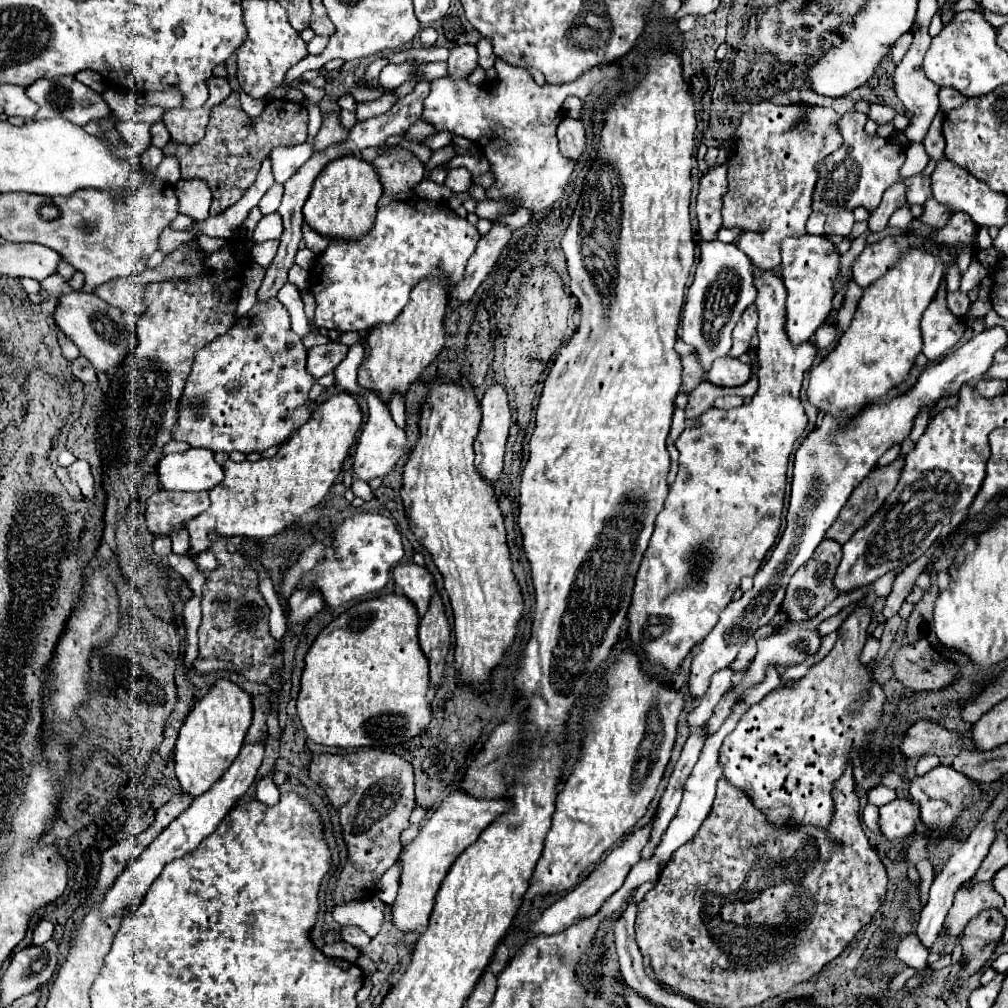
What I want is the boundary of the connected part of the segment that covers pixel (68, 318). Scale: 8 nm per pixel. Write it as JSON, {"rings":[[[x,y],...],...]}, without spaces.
{"rings":[[[70,290],[62,294],[56,304],[54,322],[60,326],[66,338],[70,338],[80,348],[80,354],[88,358],[92,366],[100,372],[106,372],[108,368],[122,362],[126,354],[132,354],[136,348],[134,328],[122,318],[122,312],[118,308],[108,306],[96,294],[78,292],[78,290]]]}

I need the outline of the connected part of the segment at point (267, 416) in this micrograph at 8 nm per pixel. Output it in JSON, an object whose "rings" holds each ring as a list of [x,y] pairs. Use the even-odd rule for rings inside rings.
{"rings":[[[274,298],[256,302],[254,308],[242,316],[230,332],[218,336],[196,352],[192,372],[186,380],[184,394],[180,398],[178,422],[174,426],[174,440],[184,440],[194,448],[208,448],[212,452],[264,452],[274,444],[282,444],[290,432],[290,412],[308,400],[308,392],[316,380],[306,372],[306,346],[302,338],[292,332],[290,316],[284,304]]]}

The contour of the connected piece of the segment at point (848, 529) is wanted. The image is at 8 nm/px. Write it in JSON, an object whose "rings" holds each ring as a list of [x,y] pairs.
{"rings":[[[898,456],[888,466],[872,468],[872,472],[854,488],[850,500],[846,502],[846,506],[838,514],[838,520],[830,526],[826,536],[840,544],[846,544],[846,540],[850,540],[850,536],[854,536],[854,532],[862,528],[862,524],[866,524],[866,520],[884,504],[890,492],[894,492],[902,468],[904,456]]]}

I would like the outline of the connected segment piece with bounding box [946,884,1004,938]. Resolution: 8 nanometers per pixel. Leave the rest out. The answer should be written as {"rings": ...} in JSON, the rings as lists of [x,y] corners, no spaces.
{"rings":[[[974,884],[972,890],[960,888],[956,892],[954,904],[952,904],[948,918],[946,918],[946,926],[950,930],[950,936],[956,938],[962,932],[962,928],[974,916],[978,916],[978,912],[982,912],[986,908],[1004,908],[1004,900],[994,890],[992,884]]]}

